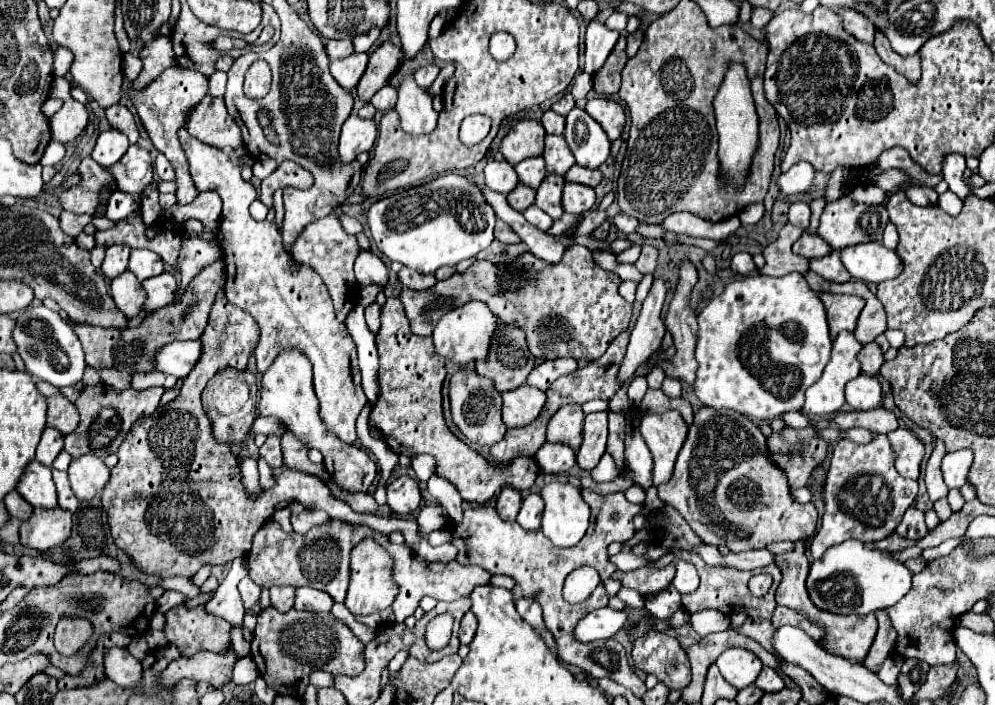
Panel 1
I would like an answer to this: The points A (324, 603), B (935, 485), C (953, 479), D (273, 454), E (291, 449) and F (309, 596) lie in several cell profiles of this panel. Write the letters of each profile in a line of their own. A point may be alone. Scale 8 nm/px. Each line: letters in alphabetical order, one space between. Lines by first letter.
A F
B
C
D
E

